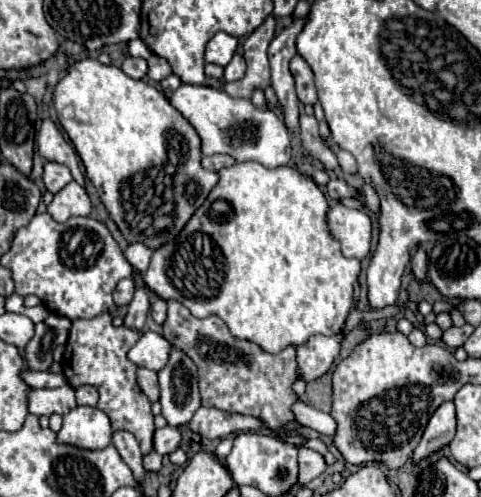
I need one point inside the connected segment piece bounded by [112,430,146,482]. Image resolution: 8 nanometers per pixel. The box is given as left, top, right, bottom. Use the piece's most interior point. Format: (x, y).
(125, 443)

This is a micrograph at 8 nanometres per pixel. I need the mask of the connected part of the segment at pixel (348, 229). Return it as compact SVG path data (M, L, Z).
M334 204L328 212L330 232L340 240L346 258L364 260L370 252L372 222L366 212L346 208L344 204Z

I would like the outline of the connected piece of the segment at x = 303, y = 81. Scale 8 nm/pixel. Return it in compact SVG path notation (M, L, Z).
M296 54L292 58L292 62L290 62L290 72L292 72L294 80L296 80L298 100L302 104L314 104L318 98L316 98L316 88L314 88L314 76L312 76L312 70L306 64L306 60Z

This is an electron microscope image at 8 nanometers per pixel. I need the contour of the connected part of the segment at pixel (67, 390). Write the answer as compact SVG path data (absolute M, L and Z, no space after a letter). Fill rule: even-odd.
M64 384L54 390L30 390L28 412L34 416L52 416L52 414L64 416L72 408L76 408L76 400L74 388L70 384Z

